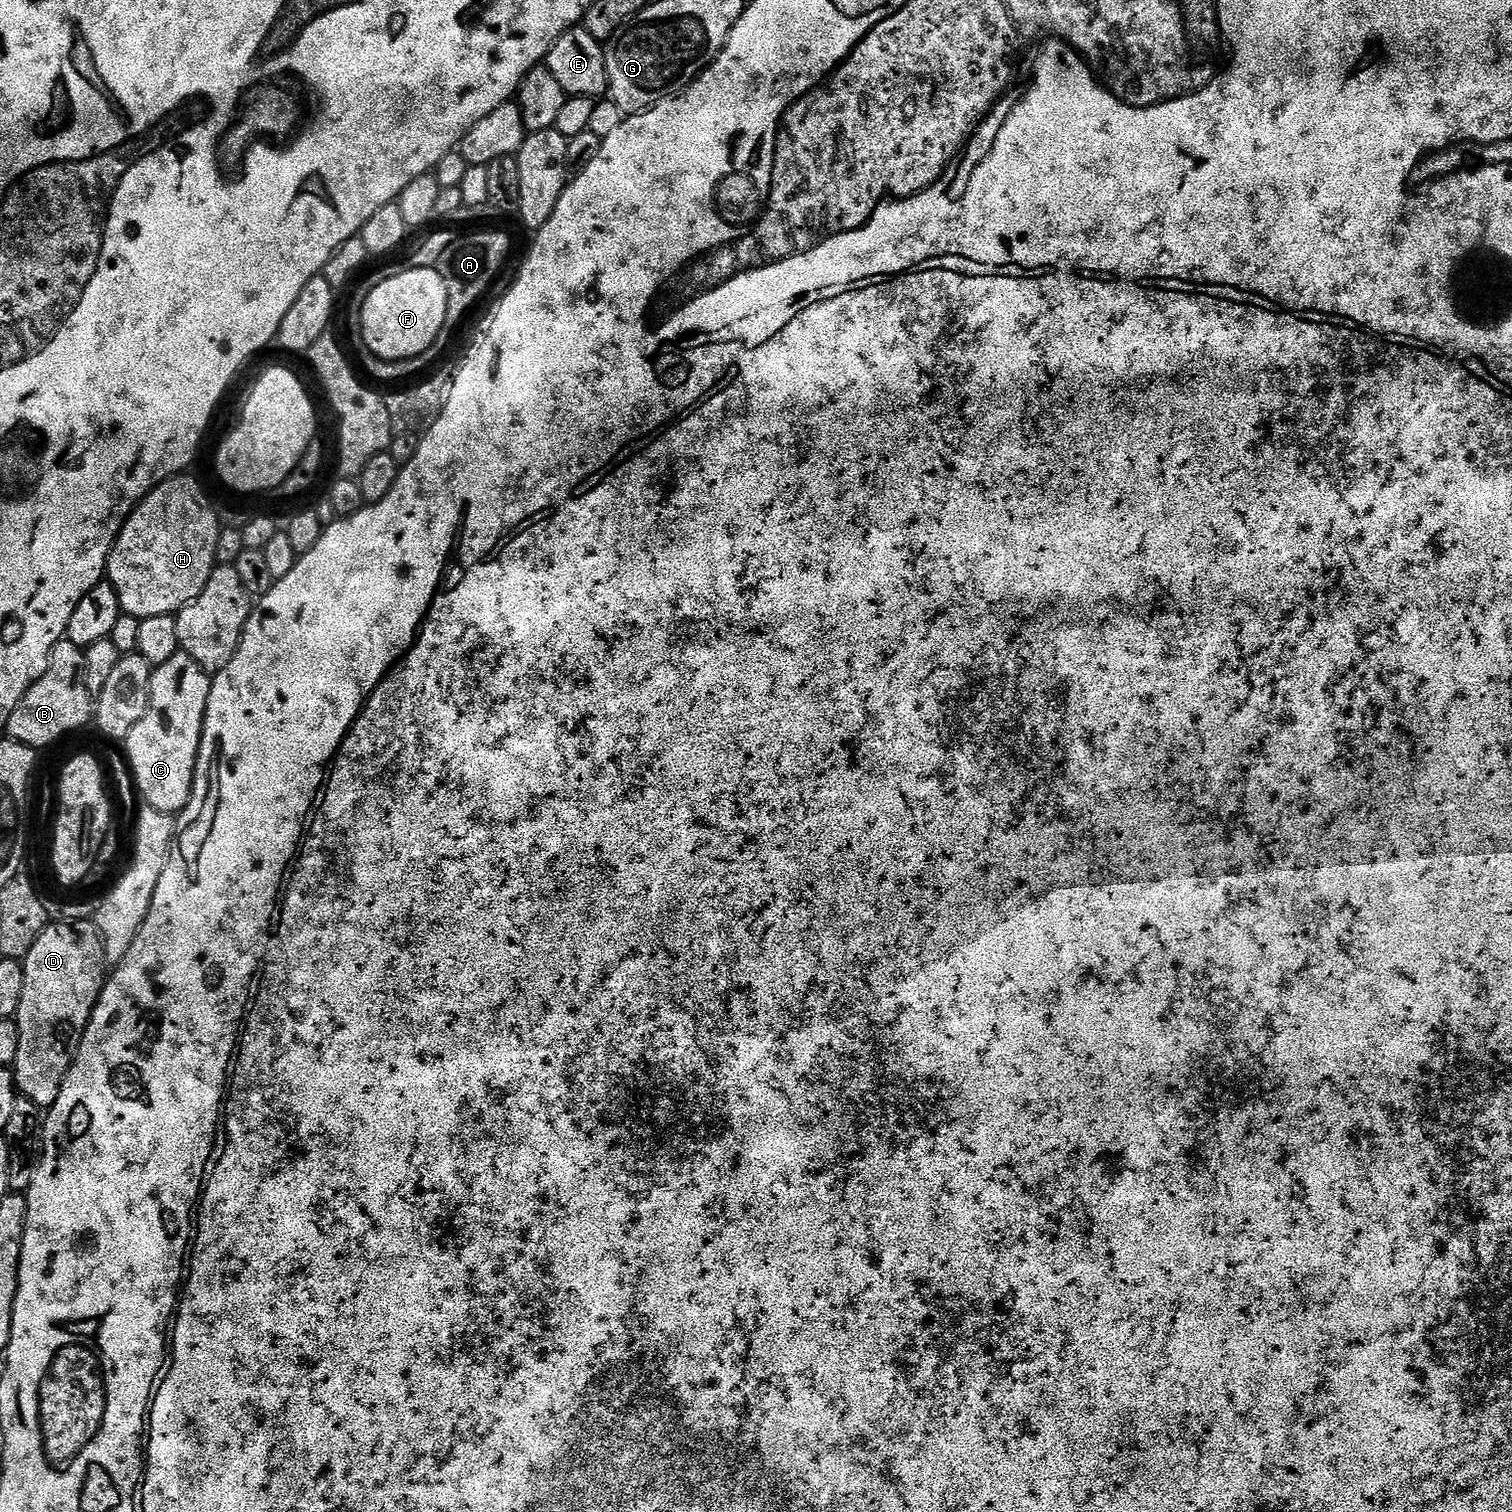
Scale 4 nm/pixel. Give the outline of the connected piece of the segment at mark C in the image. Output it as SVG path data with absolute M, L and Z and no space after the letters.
M177 652L170 662L152 669L148 709L142 722L130 730L129 740L130 762L136 764L138 786L144 788L145 801L157 805L158 810L179 814L188 805L211 689L209 673L185 652Z

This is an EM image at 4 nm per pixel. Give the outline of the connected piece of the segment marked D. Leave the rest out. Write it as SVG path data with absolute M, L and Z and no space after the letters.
M88 920L52 922L44 929L38 942L30 946L30 954L26 954L22 963L26 983L22 989L22 1002L18 1002L14 1017L20 1035L18 1058L14 1065L16 1090L23 1099L25 1096L41 1110L47 1110L54 1106L54 1102L58 1102L58 1090L62 1090L62 1082L70 1070L72 1057L80 1049L80 1037L90 1022L100 991L106 983L104 943L100 941L100 931L96 929L95 923Z

